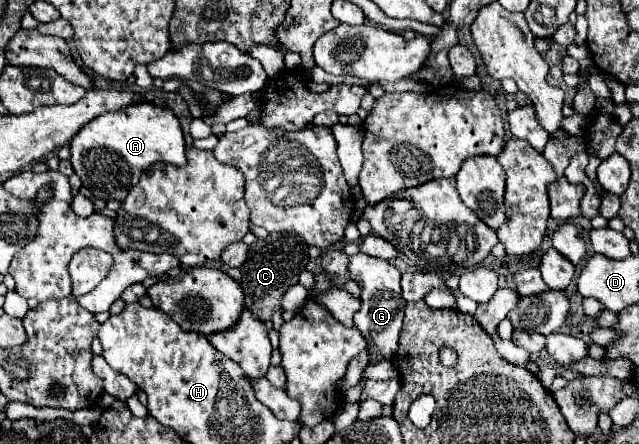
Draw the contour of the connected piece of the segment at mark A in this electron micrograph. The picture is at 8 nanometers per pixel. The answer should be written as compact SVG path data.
M140 102L138 106L126 106L118 112L108 112L96 116L88 122L76 138L72 138L70 162L74 172L80 176L82 186L86 186L94 198L124 200L128 190L140 180L142 170L156 162L168 162L176 166L186 164L184 156L184 134L178 118L168 106L154 106L150 102Z

